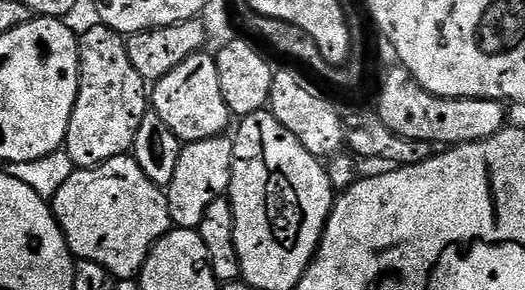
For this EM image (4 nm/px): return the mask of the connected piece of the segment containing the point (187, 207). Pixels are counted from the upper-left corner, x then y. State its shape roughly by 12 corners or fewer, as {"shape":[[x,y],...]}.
{"shape":[[221,134],[181,147],[166,189],[175,227],[199,229],[231,189]]}

